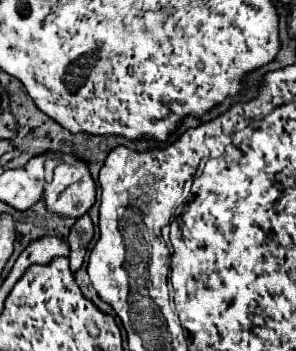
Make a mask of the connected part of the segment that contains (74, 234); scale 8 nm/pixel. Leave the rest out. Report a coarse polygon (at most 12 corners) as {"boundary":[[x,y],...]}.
{"boundary":[[90,216],[74,222],[68,234],[70,270],[76,272],[94,236]]}

